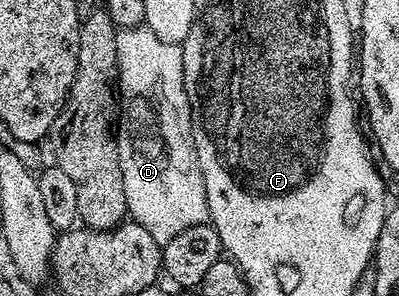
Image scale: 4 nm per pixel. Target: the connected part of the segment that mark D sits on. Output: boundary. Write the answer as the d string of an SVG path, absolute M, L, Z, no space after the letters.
M147 27L122 29L116 34L118 43L118 128L115 130L118 143L118 159L122 163L122 183L126 187L128 217L136 221L162 247L178 231L186 227L205 224L209 220L206 203L206 183L198 163L192 134L192 108L184 86L181 46L162 43L154 31Z

